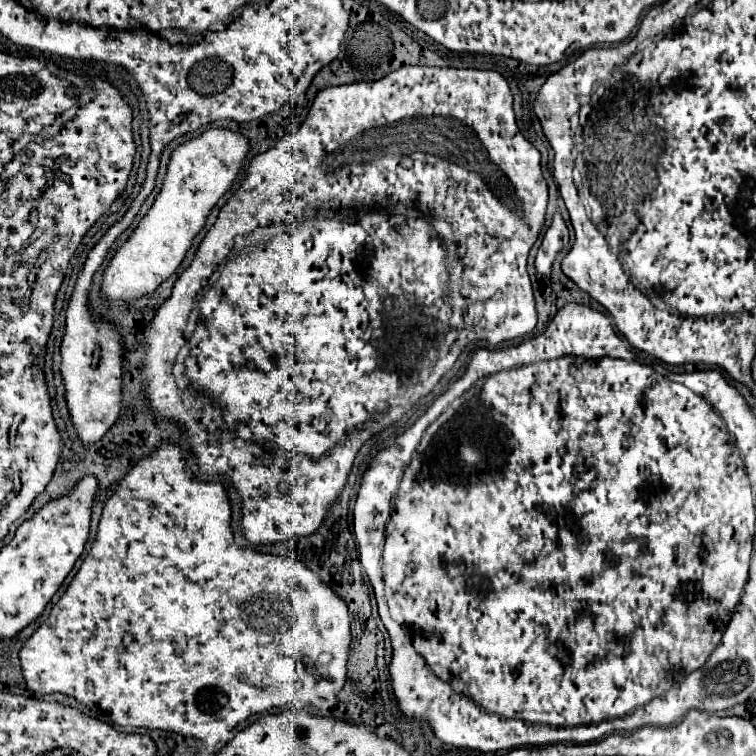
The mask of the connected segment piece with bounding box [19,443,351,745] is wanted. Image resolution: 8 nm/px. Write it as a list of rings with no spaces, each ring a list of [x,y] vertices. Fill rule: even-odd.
[[[165,443],[149,455],[149,459],[141,459],[125,475],[119,483],[113,497],[105,503],[103,515],[99,521],[97,539],[73,581],[53,605],[49,617],[37,627],[37,631],[23,643],[19,651],[21,671],[25,673],[27,689],[49,695],[63,693],[73,697],[75,701],[91,707],[97,705],[105,713],[115,727],[145,727],[145,729],[161,729],[175,731],[185,737],[199,739],[203,743],[219,743],[227,741],[223,733],[229,733],[237,727],[237,723],[249,719],[255,713],[275,709],[275,707],[291,707],[291,709],[307,709],[317,703],[317,707],[329,707],[329,703],[341,693],[347,681],[347,659],[349,659],[349,613],[347,603],[325,585],[311,569],[307,569],[295,557],[279,557],[269,553],[259,553],[247,545],[241,545],[233,537],[231,529],[231,503],[221,481],[203,479],[203,475],[195,475],[195,471],[183,459],[181,447],[175,443]],[[117,639],[121,639],[121,667],[117,667]]]

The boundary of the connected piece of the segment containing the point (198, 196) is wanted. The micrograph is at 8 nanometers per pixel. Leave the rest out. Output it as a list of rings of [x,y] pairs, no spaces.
[[[207,129],[195,139],[181,143],[169,161],[163,189],[153,207],[141,219],[127,243],[123,243],[103,275],[103,295],[107,299],[133,301],[155,291],[181,265],[193,237],[203,227],[217,199],[233,185],[241,161],[249,151],[249,141],[229,129]]]

